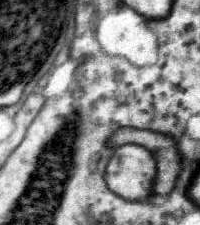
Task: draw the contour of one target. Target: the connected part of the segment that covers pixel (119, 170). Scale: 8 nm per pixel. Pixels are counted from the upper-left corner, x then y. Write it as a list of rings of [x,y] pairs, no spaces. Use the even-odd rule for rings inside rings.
[[[123,145],[115,149],[105,181],[113,193],[127,201],[149,201],[153,173],[157,173],[157,165],[147,149],[141,149],[141,145]]]

